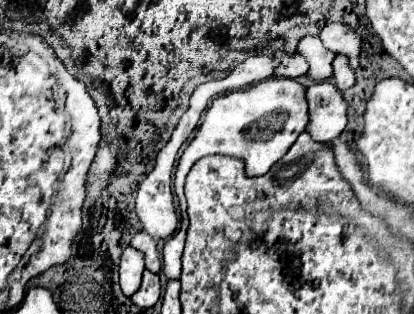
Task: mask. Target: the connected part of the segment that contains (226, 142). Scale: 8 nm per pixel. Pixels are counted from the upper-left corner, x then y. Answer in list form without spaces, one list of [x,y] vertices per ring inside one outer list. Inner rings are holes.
[[[268,78],[244,90],[234,90],[230,94],[218,96],[210,104],[200,128],[194,134],[194,140],[184,150],[176,168],[176,176],[174,176],[174,192],[178,196],[182,220],[180,220],[178,232],[166,240],[164,250],[162,250],[162,270],[168,280],[180,278],[180,268],[182,268],[180,258],[182,258],[184,238],[186,238],[186,228],[188,228],[184,185],[186,174],[194,166],[194,162],[208,154],[228,154],[228,156],[242,158],[246,162],[248,176],[262,176],[270,170],[274,162],[278,162],[288,152],[288,148],[294,144],[298,134],[306,130],[306,126],[308,126],[306,86],[290,78]]]

